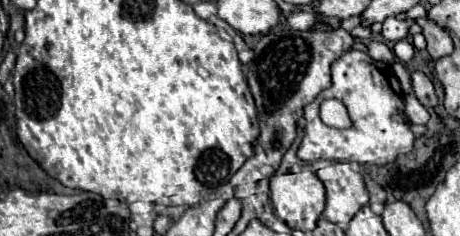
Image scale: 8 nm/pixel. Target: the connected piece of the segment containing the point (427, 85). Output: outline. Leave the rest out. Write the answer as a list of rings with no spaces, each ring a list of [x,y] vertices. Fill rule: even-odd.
[[[422,71],[410,73],[410,83],[412,83],[412,93],[418,97],[418,101],[426,109],[436,107],[438,99],[436,99],[436,93],[434,93],[434,85],[432,85],[432,81]]]

